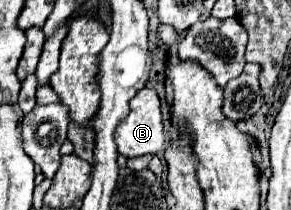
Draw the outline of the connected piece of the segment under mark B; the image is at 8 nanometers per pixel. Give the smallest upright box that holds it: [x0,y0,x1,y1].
[115,88,163,158]

